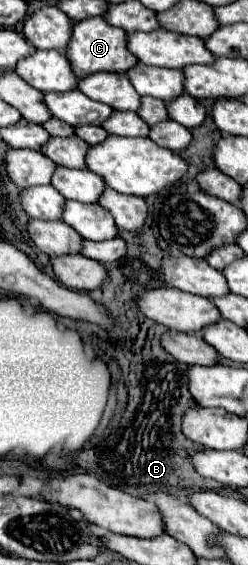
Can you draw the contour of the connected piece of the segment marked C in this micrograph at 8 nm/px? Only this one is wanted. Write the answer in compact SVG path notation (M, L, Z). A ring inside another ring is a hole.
M90 17L86 21L74 23L72 37L68 41L64 55L80 79L88 77L96 71L122 71L122 73L126 73L126 69L130 69L132 65L138 63L138 59L132 53L128 53L128 49L126 49L126 33L118 27L108 25L102 17Z

